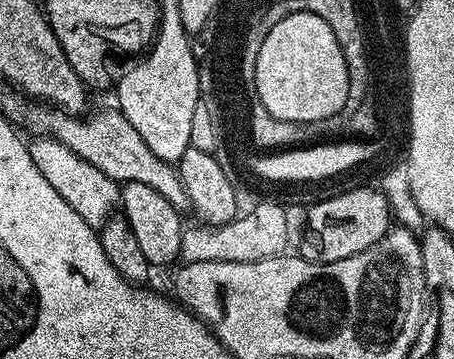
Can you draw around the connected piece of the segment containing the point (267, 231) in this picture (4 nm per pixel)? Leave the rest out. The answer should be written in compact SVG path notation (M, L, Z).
M264 201L250 213L237 216L232 222L222 227L212 228L197 225L183 230L182 254L183 264L196 261L236 261L237 263L256 263L281 255L289 246L286 231L285 206L280 203Z

